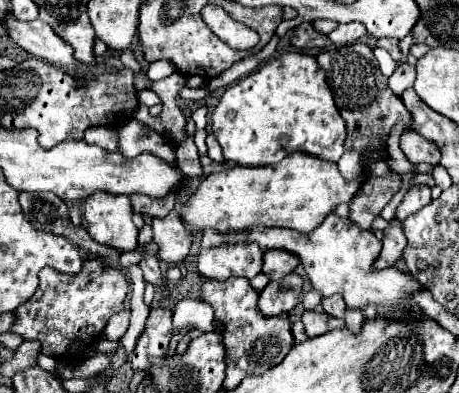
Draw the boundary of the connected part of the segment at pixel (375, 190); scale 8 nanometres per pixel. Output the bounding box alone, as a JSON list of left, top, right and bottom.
[349,175,401,231]

